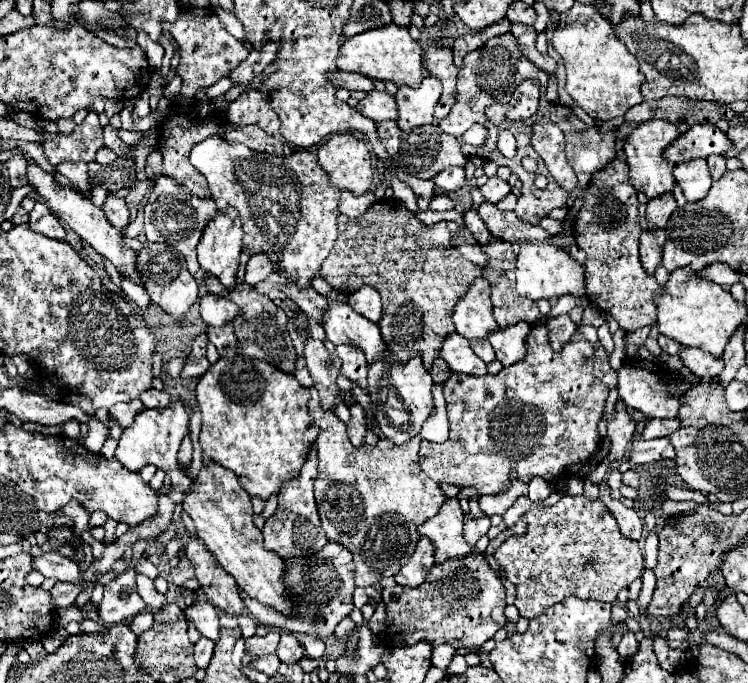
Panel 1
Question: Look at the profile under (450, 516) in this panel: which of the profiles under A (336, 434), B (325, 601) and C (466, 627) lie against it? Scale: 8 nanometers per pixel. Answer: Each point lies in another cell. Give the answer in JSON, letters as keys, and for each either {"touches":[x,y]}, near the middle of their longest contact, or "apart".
{"A":{"touches":[429,518]},"B":"apart","C":{"touches":[455,557]}}

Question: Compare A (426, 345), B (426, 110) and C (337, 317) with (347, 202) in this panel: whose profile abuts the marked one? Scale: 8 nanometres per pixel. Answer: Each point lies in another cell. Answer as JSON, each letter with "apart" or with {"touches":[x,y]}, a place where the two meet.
{"A":{"touches":[359,214]},"B":"apart","C":"apart"}

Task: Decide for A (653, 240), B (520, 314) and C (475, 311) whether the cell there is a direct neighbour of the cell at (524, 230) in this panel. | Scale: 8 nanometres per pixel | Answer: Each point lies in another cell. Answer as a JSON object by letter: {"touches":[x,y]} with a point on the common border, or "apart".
{"A":"apart","B":{"touches":[501,239]},"C":"apart"}

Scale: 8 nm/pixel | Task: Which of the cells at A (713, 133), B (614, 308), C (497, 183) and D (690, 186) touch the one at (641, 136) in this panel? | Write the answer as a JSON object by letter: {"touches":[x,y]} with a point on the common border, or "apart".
{"A":{"touches":[666,147]},"B":{"touches":[628,177]},"C":"apart","D":{"touches":[673,174]}}

